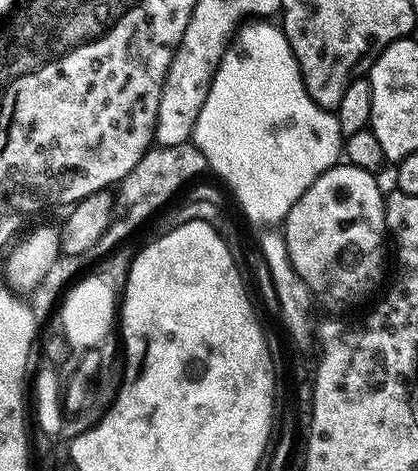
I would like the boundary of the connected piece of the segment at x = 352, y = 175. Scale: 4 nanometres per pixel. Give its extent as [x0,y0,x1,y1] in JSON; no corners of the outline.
[284,166,388,302]

